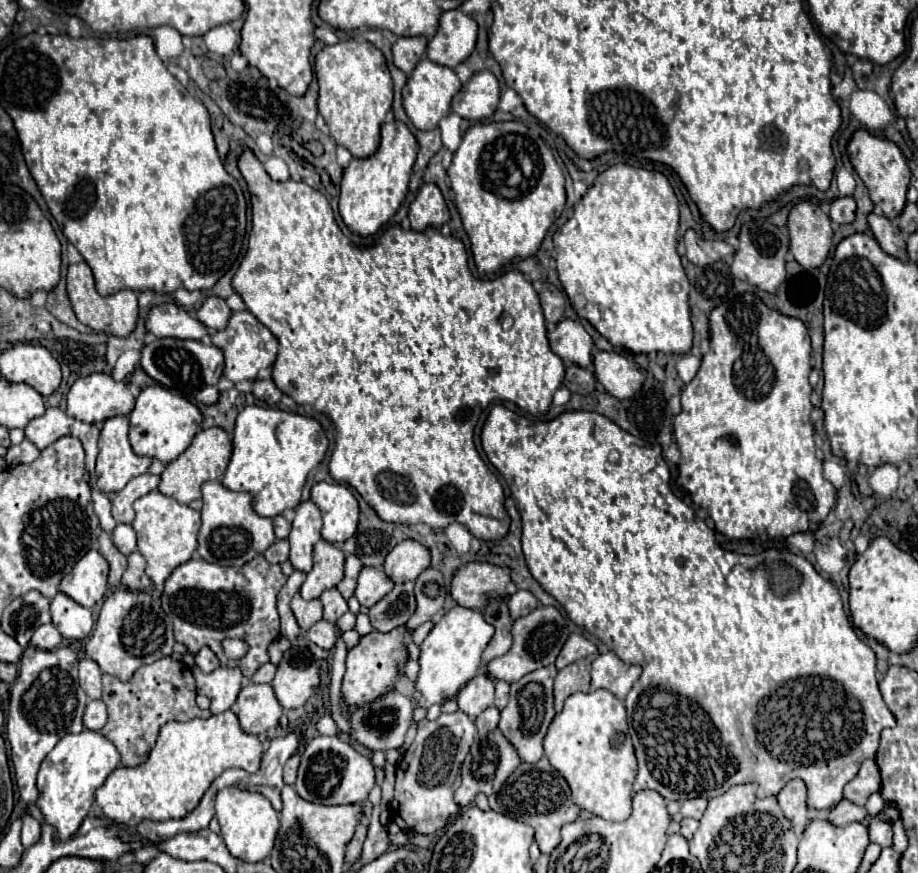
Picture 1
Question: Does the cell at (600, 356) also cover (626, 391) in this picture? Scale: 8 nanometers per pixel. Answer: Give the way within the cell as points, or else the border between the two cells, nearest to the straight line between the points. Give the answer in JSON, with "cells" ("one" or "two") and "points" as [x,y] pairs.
{"cells":"one","points":[[610,373]]}

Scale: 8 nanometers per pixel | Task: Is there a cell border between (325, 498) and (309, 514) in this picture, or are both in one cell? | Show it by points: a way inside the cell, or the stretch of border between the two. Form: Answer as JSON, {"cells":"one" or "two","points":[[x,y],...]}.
{"cells":"two","points":[[311,499],[316,503],[316,506],[318,506],[318,508],[320,509],[322,515],[323,526],[321,529],[321,539]]}

